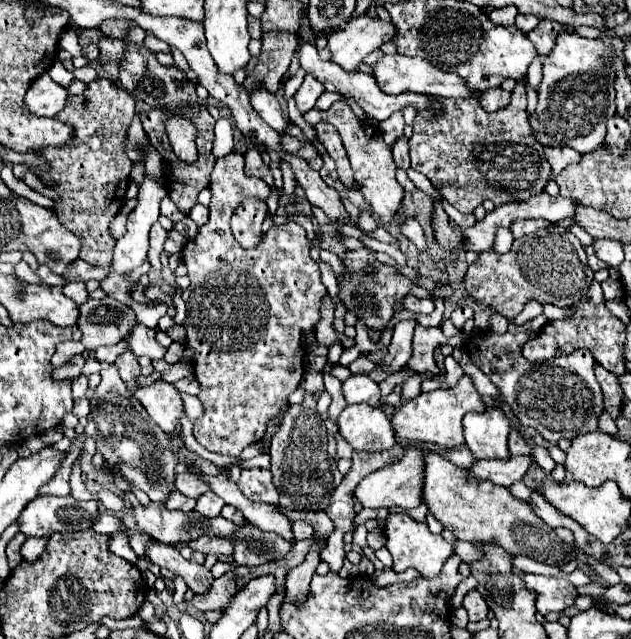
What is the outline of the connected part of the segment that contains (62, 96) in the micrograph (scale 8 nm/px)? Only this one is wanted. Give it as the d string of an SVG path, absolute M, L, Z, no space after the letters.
M47 73L39 75L25 93L25 107L39 117L55 117L67 103L65 87L57 85Z

